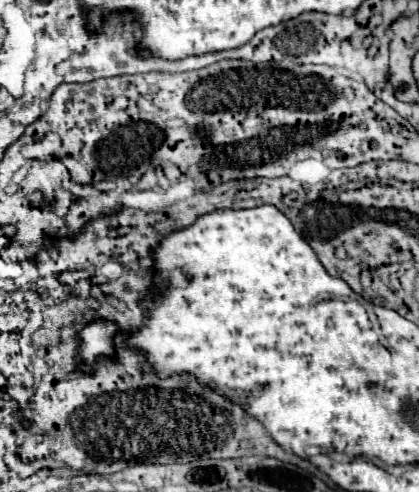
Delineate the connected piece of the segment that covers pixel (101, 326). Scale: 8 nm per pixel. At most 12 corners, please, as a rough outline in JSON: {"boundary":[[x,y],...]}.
{"boundary":[[106,320],[88,324],[80,336],[80,370],[90,372],[94,358],[114,352],[118,326]]}

